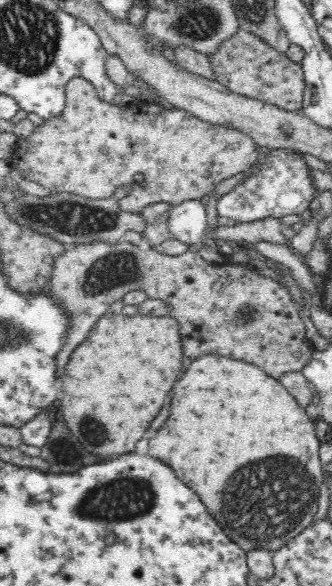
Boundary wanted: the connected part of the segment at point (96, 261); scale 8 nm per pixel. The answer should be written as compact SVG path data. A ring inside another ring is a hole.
M123 240L117 245L108 245L102 242L97 242L94 244L78 244L69 245L67 251L56 259L49 283L43 289L43 293L56 304L56 306L64 307L64 314L68 316L67 318L67 328L61 337L61 346L59 350L55 353L53 361L55 361L56 369L56 379L59 381L65 375L64 369L66 361L68 361L70 354L74 351L75 347L78 347L79 343L87 337L87 331L95 324L98 318L102 315L110 312L110 305L114 304L116 301L122 301L123 295L126 295L131 289L142 289L146 290L149 299L160 299L161 301L166 301L173 305L173 311L170 316L176 318L180 322L180 335L182 336L182 345L184 345L184 355L186 357L192 357L192 359L197 358L199 355L204 354L218 354L230 359L242 360L248 363L253 363L260 367L261 371L264 371L268 376L276 378L277 380L287 372L300 372L302 371L304 365L310 361L313 353L315 352L314 346L310 343L310 340L306 338L306 329L304 325L304 320L302 320L302 314L300 309L293 302L292 297L289 294L288 289L276 284L276 282L260 276L255 270L250 266L235 266L234 264L228 263L228 265L213 265L208 261L205 261L200 257L196 250L191 250L187 253L182 253L182 255L164 255L159 253L155 249L149 246L135 246L129 241Z

